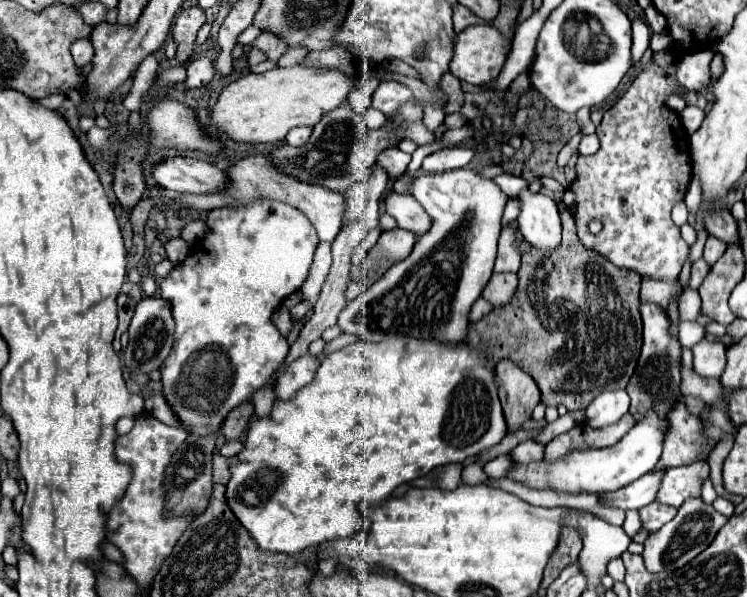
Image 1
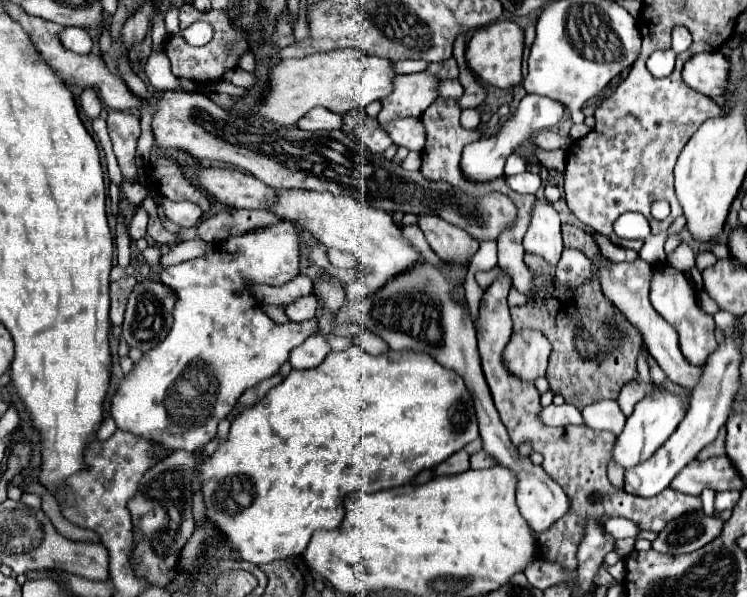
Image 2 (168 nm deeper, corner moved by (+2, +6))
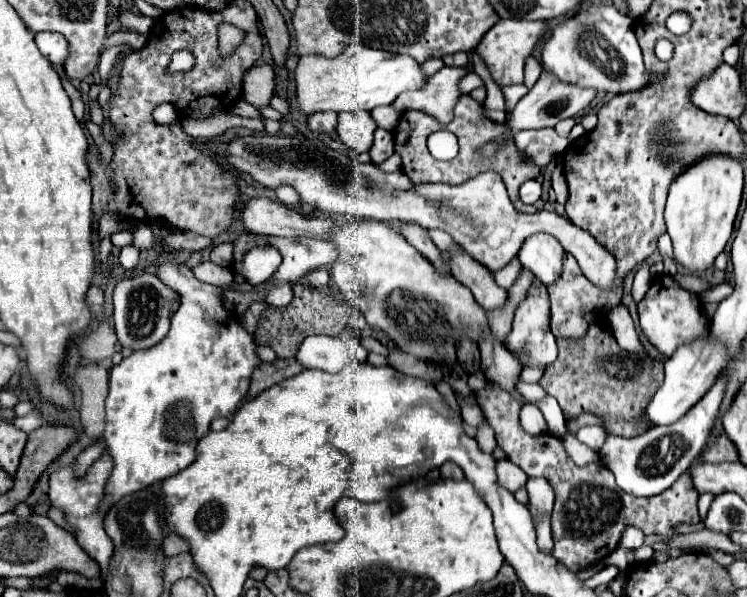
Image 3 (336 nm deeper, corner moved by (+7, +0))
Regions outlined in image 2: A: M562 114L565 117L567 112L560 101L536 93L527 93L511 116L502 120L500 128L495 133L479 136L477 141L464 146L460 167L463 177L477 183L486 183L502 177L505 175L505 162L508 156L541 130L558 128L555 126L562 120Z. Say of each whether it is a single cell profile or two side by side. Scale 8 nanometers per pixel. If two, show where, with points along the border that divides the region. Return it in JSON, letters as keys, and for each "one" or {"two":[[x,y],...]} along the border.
{"A":"one"}

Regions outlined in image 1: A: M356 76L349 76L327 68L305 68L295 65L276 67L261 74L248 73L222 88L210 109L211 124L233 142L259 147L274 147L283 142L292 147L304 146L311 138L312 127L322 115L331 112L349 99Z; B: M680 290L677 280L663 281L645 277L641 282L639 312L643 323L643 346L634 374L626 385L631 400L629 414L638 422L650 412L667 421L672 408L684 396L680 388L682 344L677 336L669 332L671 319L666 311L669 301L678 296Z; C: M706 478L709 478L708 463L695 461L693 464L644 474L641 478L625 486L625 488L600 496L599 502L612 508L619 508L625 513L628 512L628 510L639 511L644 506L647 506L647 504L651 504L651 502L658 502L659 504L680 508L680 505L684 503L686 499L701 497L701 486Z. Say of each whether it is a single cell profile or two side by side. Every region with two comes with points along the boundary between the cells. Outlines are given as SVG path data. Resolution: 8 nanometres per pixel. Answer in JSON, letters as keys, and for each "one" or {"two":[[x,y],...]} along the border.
{"A":{"two":[[311,127],[308,125],[294,127],[285,136],[284,141]]},"B":{"two":[[640,300],[651,300],[665,309]]},"C":{"two":[[664,471],[655,493],[655,501]]}}

